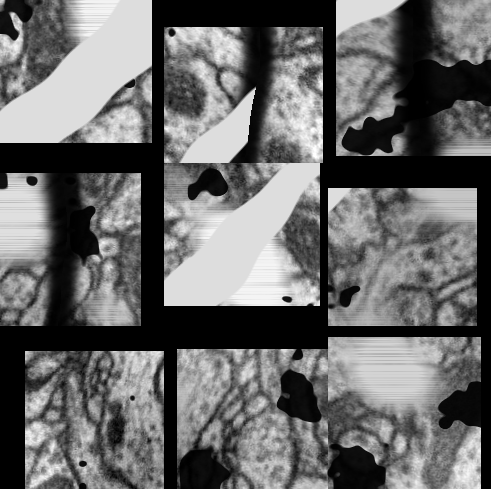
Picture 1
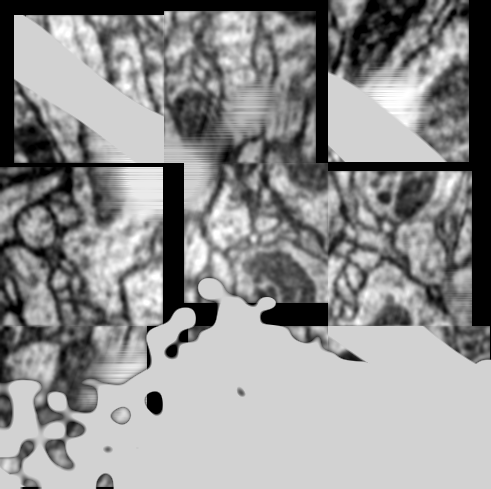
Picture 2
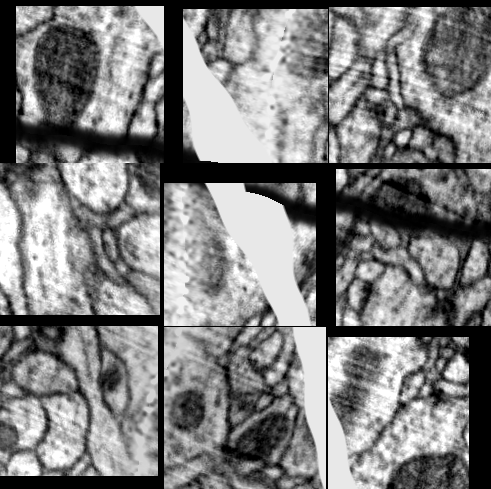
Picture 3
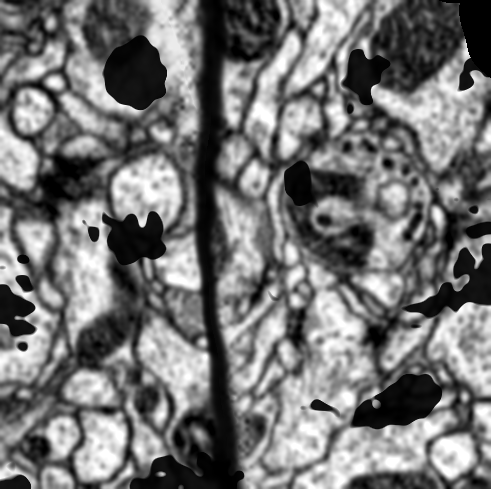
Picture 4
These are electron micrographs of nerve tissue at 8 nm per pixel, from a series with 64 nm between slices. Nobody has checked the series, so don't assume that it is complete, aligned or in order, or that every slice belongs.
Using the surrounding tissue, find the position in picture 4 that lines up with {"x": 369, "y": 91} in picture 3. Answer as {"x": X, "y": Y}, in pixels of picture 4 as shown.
{"x": 319, "y": 83}

